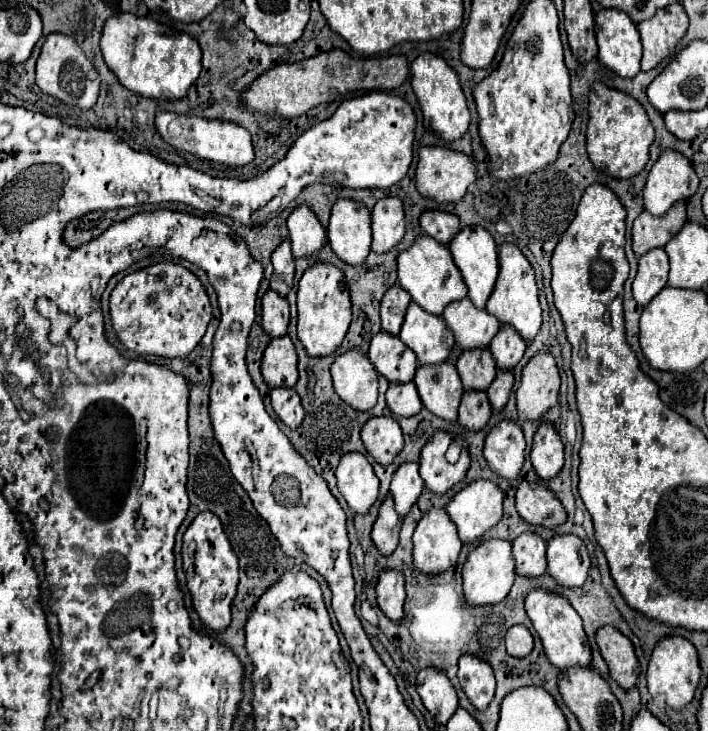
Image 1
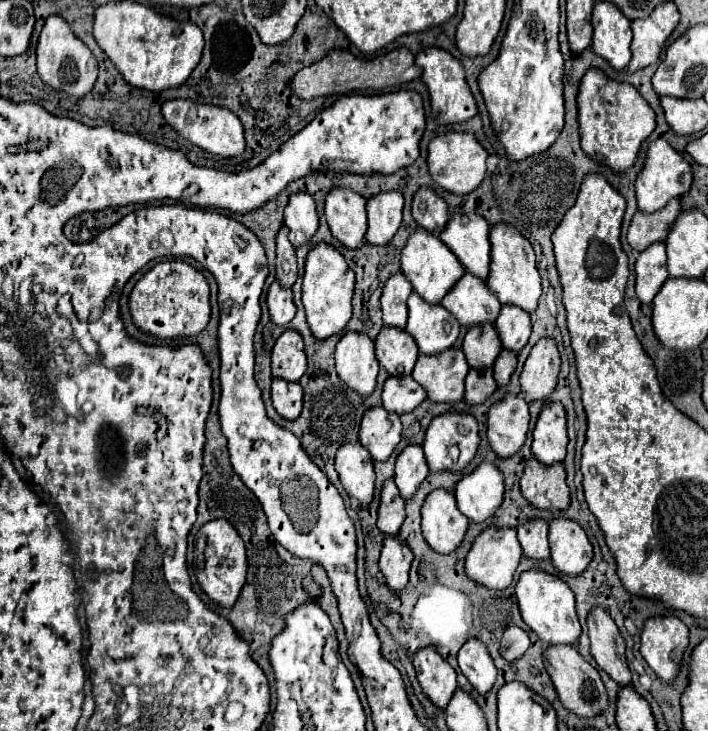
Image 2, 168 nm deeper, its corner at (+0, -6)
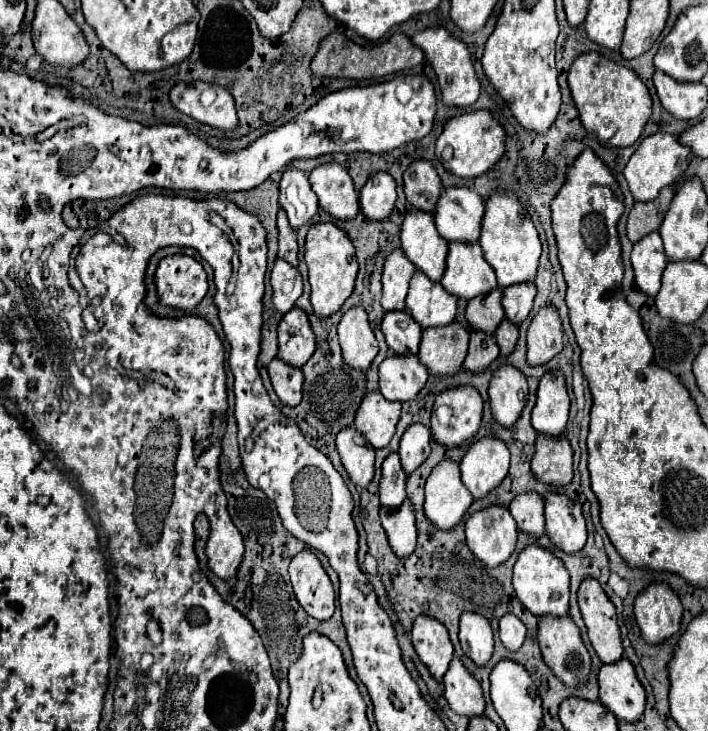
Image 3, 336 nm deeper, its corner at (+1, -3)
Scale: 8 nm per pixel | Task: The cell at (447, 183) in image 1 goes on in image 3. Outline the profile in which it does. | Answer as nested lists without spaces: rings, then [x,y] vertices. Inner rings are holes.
[[[487,109],[463,113],[463,115],[457,115],[445,123],[443,133],[437,139],[437,149],[435,149],[437,155],[441,155],[441,151],[447,145],[451,145],[455,153],[445,163],[445,169],[449,169],[451,173],[455,173],[459,177],[477,177],[477,175],[485,173],[487,169],[491,169],[501,159],[501,155],[505,151],[505,129],[495,119],[495,115]]]

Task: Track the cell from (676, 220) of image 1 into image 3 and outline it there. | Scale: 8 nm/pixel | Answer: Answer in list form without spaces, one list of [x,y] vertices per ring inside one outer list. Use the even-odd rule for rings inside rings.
[[[663,187],[657,195],[657,199],[649,201],[649,203],[635,203],[629,217],[627,217],[627,237],[631,243],[637,243],[639,239],[643,239],[647,233],[657,231],[667,209],[669,203],[673,199],[675,191],[671,187]]]

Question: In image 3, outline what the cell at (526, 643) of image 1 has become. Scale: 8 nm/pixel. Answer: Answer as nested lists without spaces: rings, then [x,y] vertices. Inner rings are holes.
[[[503,615],[499,621],[499,637],[507,649],[517,651],[527,637],[527,629],[515,615]]]

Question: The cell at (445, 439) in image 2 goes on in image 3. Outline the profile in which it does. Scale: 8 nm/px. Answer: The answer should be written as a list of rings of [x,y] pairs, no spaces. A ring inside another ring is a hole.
[[[459,385],[453,389],[445,389],[437,395],[435,407],[447,405],[453,411],[449,425],[441,425],[435,417],[431,419],[433,439],[445,447],[457,447],[459,443],[473,437],[481,423],[483,399],[479,391],[471,385]]]

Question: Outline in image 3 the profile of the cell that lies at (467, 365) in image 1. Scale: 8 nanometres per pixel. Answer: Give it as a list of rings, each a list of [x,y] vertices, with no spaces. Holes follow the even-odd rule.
[[[501,287],[489,295],[477,295],[477,299],[471,299],[467,303],[467,321],[473,329],[495,333],[497,325],[503,321],[503,305],[501,305]]]

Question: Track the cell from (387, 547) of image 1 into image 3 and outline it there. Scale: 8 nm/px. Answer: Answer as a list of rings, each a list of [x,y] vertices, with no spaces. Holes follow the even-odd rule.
[[[391,453],[385,461],[383,461],[383,477],[379,483],[379,493],[381,493],[381,505],[387,509],[397,509],[405,495],[405,471],[401,467],[399,455]]]

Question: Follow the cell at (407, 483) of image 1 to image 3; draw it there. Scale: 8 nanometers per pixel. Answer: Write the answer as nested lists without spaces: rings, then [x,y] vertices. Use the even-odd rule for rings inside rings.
[[[413,423],[405,429],[401,443],[399,443],[399,455],[401,455],[401,465],[405,473],[413,473],[425,457],[431,453],[431,431],[423,423]]]

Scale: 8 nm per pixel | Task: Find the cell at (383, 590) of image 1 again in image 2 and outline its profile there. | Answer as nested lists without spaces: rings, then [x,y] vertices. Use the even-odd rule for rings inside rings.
[[[398,536],[384,538],[384,548],[380,554],[380,570],[390,592],[400,594],[408,584],[408,572],[412,564],[412,552]]]

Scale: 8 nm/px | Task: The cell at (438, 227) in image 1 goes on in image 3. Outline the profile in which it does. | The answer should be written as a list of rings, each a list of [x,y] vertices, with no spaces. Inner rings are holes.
[[[419,159],[411,163],[403,173],[405,195],[415,209],[421,211],[435,211],[435,203],[441,195],[441,179],[431,161]]]

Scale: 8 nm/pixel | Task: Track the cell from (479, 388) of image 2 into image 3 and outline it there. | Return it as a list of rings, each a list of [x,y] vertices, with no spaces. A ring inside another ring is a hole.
[[[471,329],[471,339],[469,339],[469,353],[465,359],[465,369],[481,373],[483,369],[489,367],[489,363],[499,355],[499,347],[495,341],[495,335],[473,331]]]

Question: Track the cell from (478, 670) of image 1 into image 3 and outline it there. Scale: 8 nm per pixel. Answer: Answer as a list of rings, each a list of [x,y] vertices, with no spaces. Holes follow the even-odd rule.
[[[463,613],[459,621],[459,641],[465,651],[477,665],[485,665],[493,653],[493,629],[483,615]]]

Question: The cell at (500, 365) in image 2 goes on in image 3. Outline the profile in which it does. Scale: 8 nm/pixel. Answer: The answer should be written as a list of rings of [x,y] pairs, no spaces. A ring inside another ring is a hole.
[[[503,319],[501,325],[495,329],[495,339],[497,339],[497,345],[499,345],[499,349],[501,349],[501,355],[507,357],[507,355],[515,349],[517,337],[519,337],[517,325],[511,323],[509,319]]]

